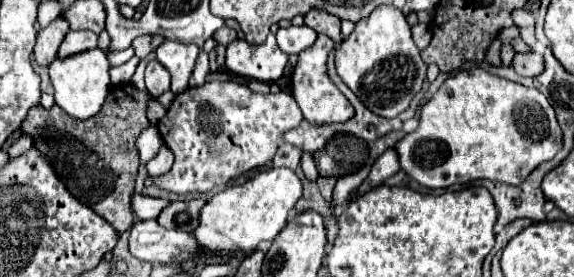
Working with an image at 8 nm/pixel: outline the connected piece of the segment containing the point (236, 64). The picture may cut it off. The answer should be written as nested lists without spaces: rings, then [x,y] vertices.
[[[269,33],[261,45],[249,45],[245,39],[231,41],[226,47],[224,66],[247,79],[275,83],[281,79],[287,61],[289,55],[277,47],[275,35]]]

